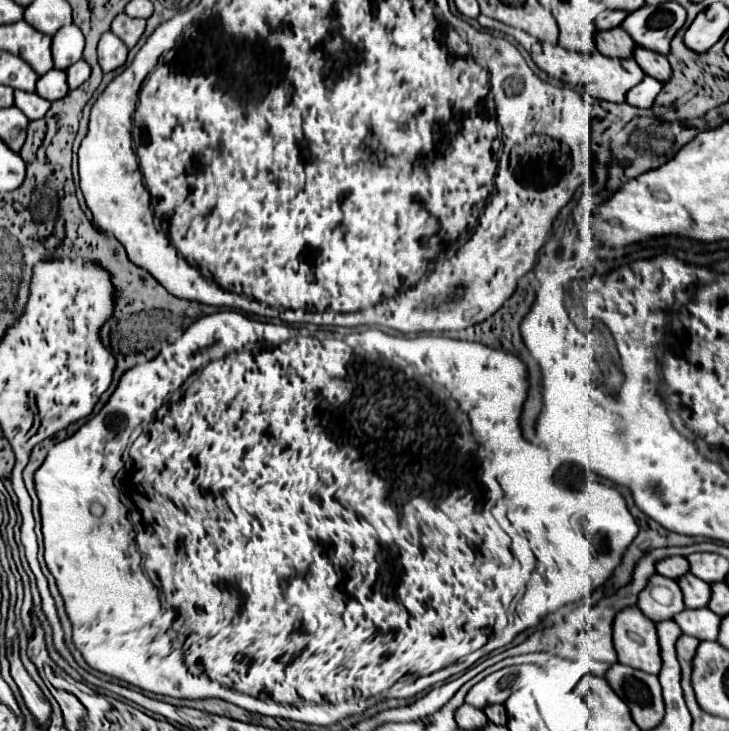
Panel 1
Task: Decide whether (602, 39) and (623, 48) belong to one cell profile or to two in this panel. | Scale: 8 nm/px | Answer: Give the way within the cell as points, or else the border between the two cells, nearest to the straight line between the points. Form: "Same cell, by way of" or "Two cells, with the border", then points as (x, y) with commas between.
Same cell, by way of (611, 48)

